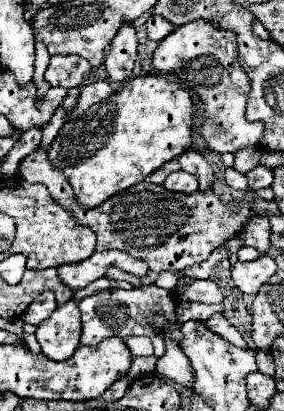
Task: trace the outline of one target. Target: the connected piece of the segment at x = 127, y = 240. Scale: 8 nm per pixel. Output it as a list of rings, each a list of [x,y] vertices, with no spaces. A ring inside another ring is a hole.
[[[35,151],[27,155],[21,163],[19,173],[29,183],[45,185],[51,197],[55,199],[55,203],[65,207],[77,219],[77,223],[89,227],[91,231],[97,231],[97,251],[123,249],[131,257],[139,257],[146,261],[149,270],[146,276],[141,278],[132,276],[118,267],[109,268],[105,274],[113,280],[128,281],[135,287],[154,284],[161,271],[179,275],[181,271],[205,261],[207,255],[215,247],[219,247],[223,241],[231,237],[237,237],[241,233],[241,227],[251,219],[251,215],[255,215],[253,199],[241,199],[237,203],[223,203],[219,195],[213,193],[213,189],[195,191],[187,195],[187,193],[169,191],[163,185],[155,185],[151,181],[137,183],[129,187],[127,191],[117,193],[113,199],[107,199],[105,203],[101,203],[101,207],[83,209],[73,199],[69,181],[57,169],[53,169],[45,151]],[[143,207],[149,207],[149,231],[145,229],[147,223],[139,219],[143,215]]]

